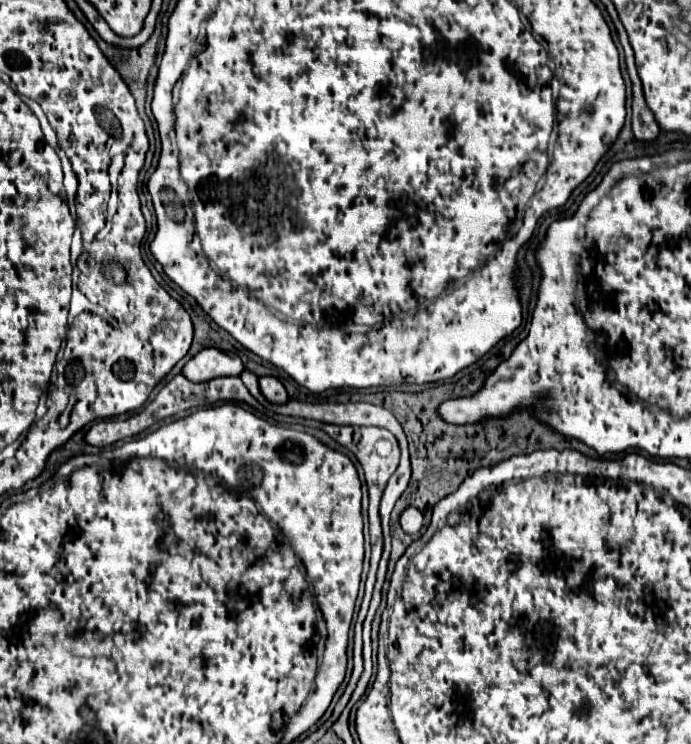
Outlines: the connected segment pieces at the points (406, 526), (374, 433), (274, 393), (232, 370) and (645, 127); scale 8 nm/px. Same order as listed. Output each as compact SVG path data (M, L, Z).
M409 506L403 514L401 514L401 526L407 534L417 534L423 526L423 514L419 508Z
M325 424L325 432L339 442L341 446L349 448L357 460L361 462L363 470L365 470L365 480L367 480L367 488L369 488L369 532L371 532L371 570L367 574L367 588L365 588L365 598L369 598L369 592L375 584L375 572L377 572L377 564L383 552L383 534L381 534L381 518L379 518L379 500L383 496L383 490L387 486L389 476L397 470L399 466L399 444L397 438L385 430L385 428L377 428L377 426L333 426L333 424Z
M261 376L259 378L259 386L261 386L263 396L269 402L273 402L273 404L287 402L287 390L285 390L285 386L275 376Z
M219 348L199 350L183 368L183 376L191 382L207 382L219 376L239 376L243 362L239 356L231 356Z
M625 54L625 58L627 58L625 60L627 72L633 82L633 134L639 140L653 140L659 134L659 124L643 98L643 88L641 88L641 80L637 76L637 70L635 70L633 56Z

